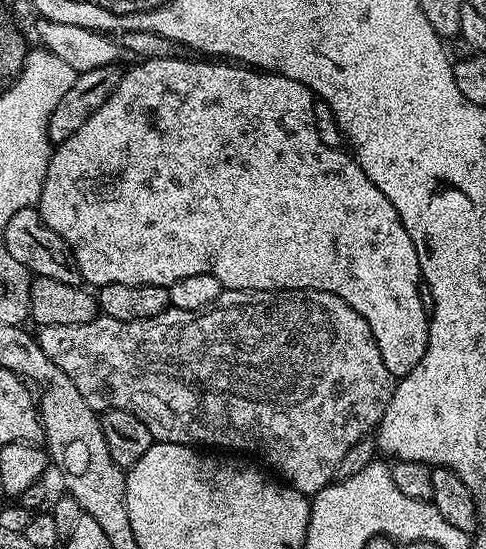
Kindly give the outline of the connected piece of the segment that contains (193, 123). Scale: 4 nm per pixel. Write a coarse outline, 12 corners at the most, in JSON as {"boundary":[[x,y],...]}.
{"boundary":[[141,60],[52,149],[82,281],[323,290],[411,374],[415,242],[313,91]]}

